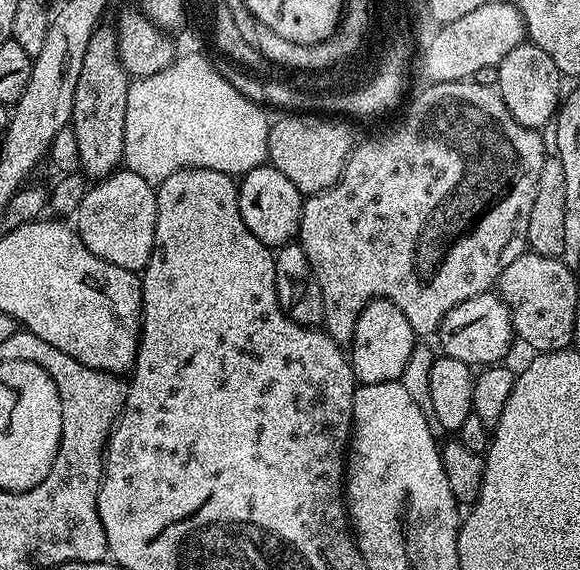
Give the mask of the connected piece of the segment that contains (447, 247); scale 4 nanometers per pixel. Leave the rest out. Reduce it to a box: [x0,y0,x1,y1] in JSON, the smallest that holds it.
[297,80,548,345]

